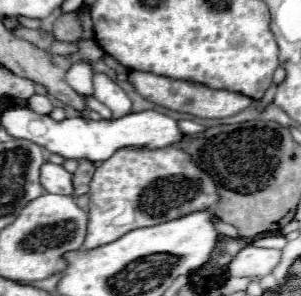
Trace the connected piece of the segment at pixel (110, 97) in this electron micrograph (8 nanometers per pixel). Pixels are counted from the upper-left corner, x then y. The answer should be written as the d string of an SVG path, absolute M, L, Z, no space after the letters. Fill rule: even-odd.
M97 73L93 77L93 85L95 85L95 99L99 99L101 103L105 103L111 111L113 117L123 117L131 113L131 99L127 97L127 93L107 75Z

